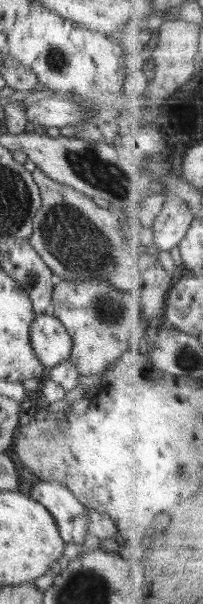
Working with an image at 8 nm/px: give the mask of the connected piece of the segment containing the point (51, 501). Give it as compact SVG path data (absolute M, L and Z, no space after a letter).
M37 482L29 495L48 508L57 523L61 538L66 543L83 543L89 532L88 508L68 488L55 482Z

